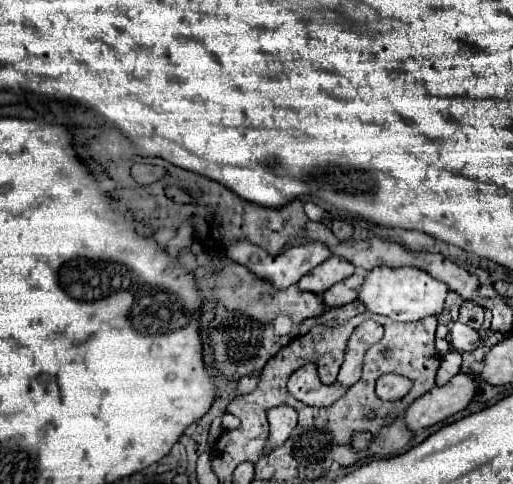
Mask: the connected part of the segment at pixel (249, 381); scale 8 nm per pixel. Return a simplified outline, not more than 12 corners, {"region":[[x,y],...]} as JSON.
{"region":[[261,372],[241,378],[237,396],[252,392]]}

